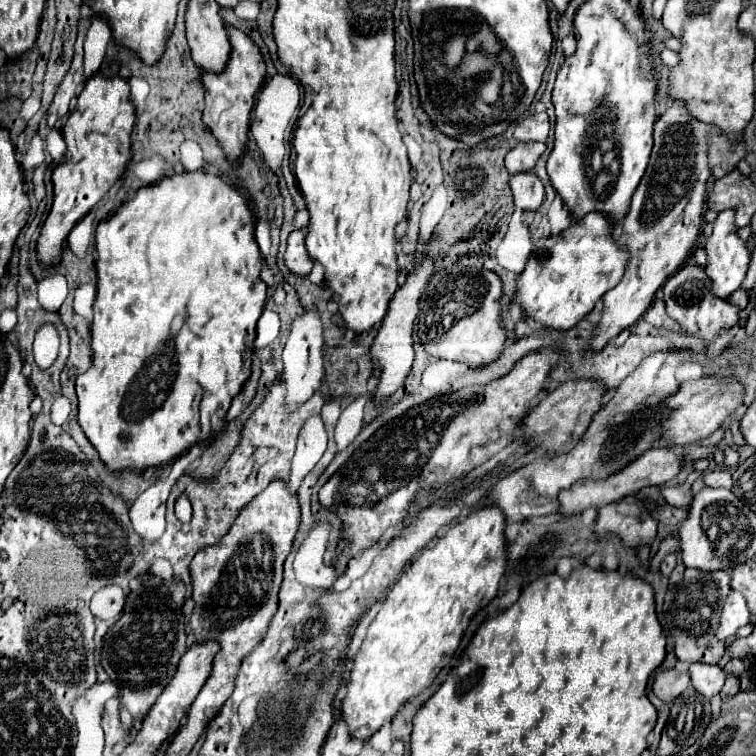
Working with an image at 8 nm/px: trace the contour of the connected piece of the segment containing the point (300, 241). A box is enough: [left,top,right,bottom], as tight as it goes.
[285,229,313,275]

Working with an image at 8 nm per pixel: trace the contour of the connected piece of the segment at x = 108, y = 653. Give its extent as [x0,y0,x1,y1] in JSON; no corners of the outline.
[101,575,189,737]

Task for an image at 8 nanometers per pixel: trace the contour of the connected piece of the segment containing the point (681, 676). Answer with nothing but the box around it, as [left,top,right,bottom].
[653,671,691,703]

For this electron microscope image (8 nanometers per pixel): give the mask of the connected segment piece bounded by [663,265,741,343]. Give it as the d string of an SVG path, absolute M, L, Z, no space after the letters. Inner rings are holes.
M685 265L685 267L681 267L663 285L667 315L673 317L681 325L681 329L685 329L689 335L697 335L697 337L705 339L707 343L711 343L713 335L721 327L735 325L739 321L739 311L741 311L729 299L715 297L715 293L711 293L711 287L713 287L713 281L705 273L705 267L701 267L701 265Z

